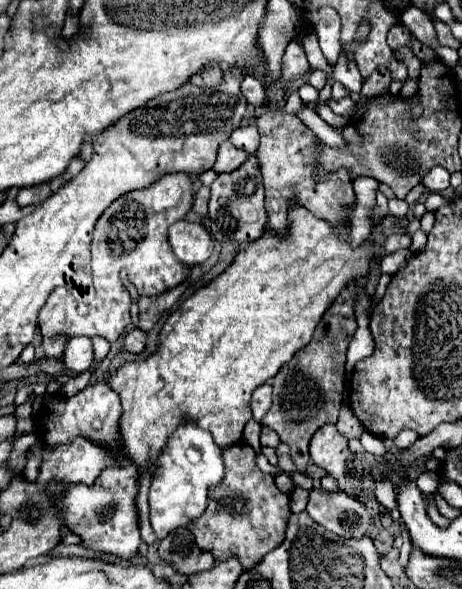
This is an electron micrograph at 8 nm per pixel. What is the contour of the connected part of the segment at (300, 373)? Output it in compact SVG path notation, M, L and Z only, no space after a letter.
M338 297L336 303L320 319L312 341L300 349L292 361L280 367L276 377L272 379L272 407L262 419L262 425L272 427L280 441L290 445L290 455L296 467L304 473L310 463L308 443L312 435L328 423L338 421L338 411L342 405L342 391L344 391L344 363L346 363L346 349L356 331L356 317L354 317L354 303L342 301Z

